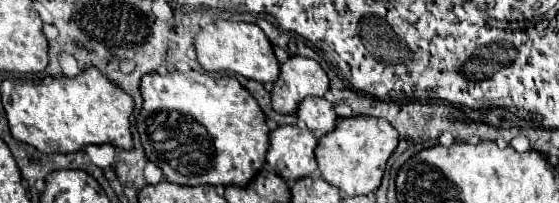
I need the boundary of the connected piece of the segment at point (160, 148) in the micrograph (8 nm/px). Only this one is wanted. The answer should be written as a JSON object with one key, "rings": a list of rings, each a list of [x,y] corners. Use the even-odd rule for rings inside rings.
{"rings":[[[167,72],[167,74],[145,74],[141,78],[143,108],[135,120],[135,128],[141,138],[141,146],[151,162],[163,170],[167,182],[185,186],[229,186],[247,184],[263,168],[265,154],[269,148],[269,128],[265,114],[261,112],[255,98],[235,78],[213,78],[203,72]]]}

